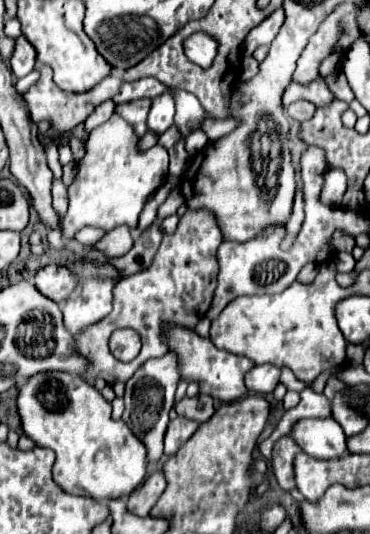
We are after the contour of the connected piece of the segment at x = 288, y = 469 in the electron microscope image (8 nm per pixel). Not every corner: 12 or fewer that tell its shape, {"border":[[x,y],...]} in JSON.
{"border":[[293,438],[273,448],[273,472],[283,490],[295,490],[293,460],[301,452]]}

